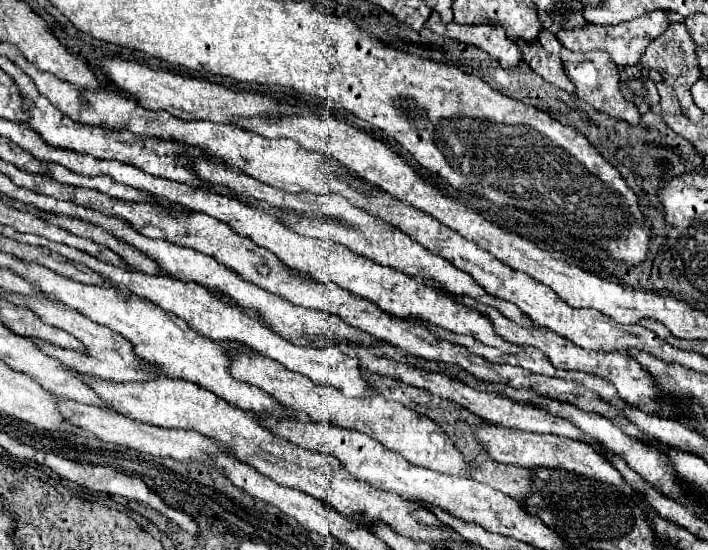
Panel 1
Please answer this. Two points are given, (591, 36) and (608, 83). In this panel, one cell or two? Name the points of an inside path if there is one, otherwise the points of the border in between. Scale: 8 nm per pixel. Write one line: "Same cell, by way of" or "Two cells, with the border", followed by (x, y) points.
Two cells, with the border (562, 47), (566, 47), (567, 49), (570, 49), (574, 52), (587, 52), (594, 50), (606, 51), (611, 56), (611, 59), (618, 66)

